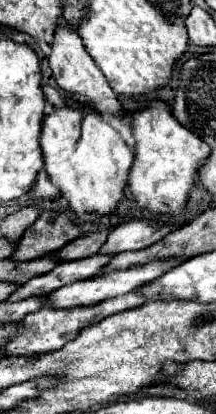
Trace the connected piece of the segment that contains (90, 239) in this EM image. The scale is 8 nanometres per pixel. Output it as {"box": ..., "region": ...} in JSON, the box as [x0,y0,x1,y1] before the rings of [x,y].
{"box":[53,228,113,262],"region":[[[105,228],[105,230],[99,230],[95,234],[89,234],[89,236],[81,236],[69,244],[65,244],[61,250],[57,250],[53,256],[61,262],[61,260],[77,260],[81,256],[93,256],[99,252],[99,248],[103,246],[103,242],[107,240],[109,232],[113,228]]]}

